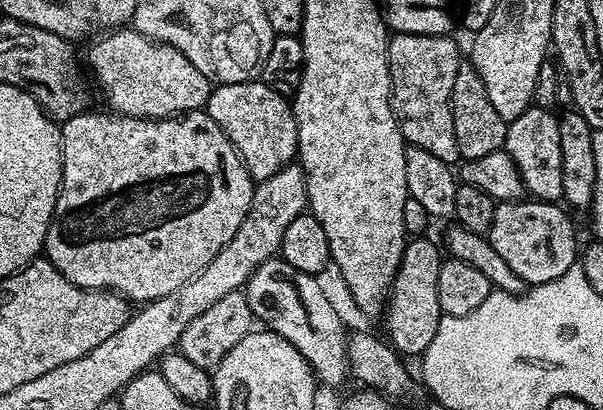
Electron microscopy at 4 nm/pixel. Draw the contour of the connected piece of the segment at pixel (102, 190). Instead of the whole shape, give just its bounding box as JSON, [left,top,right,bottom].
[45,110,255,305]

